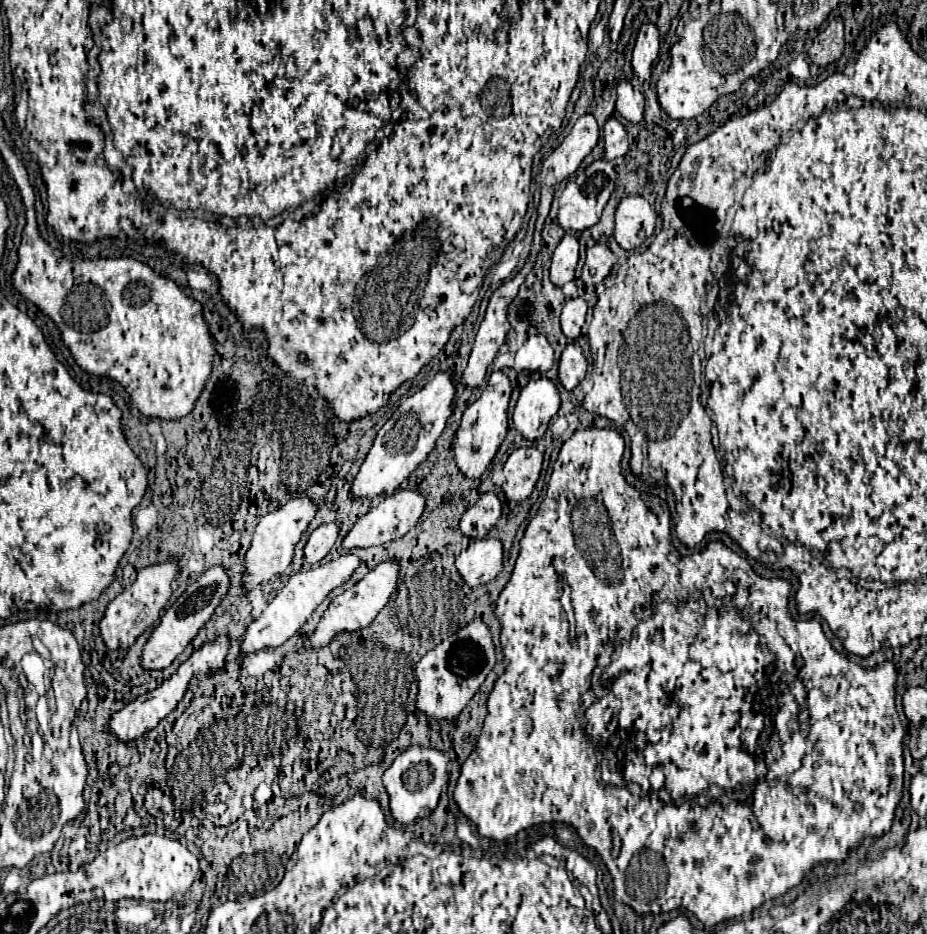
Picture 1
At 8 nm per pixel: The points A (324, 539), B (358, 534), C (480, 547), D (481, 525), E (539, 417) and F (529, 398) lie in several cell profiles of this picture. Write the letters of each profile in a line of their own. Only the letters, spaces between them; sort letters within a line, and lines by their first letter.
A
B
C
D
E F

